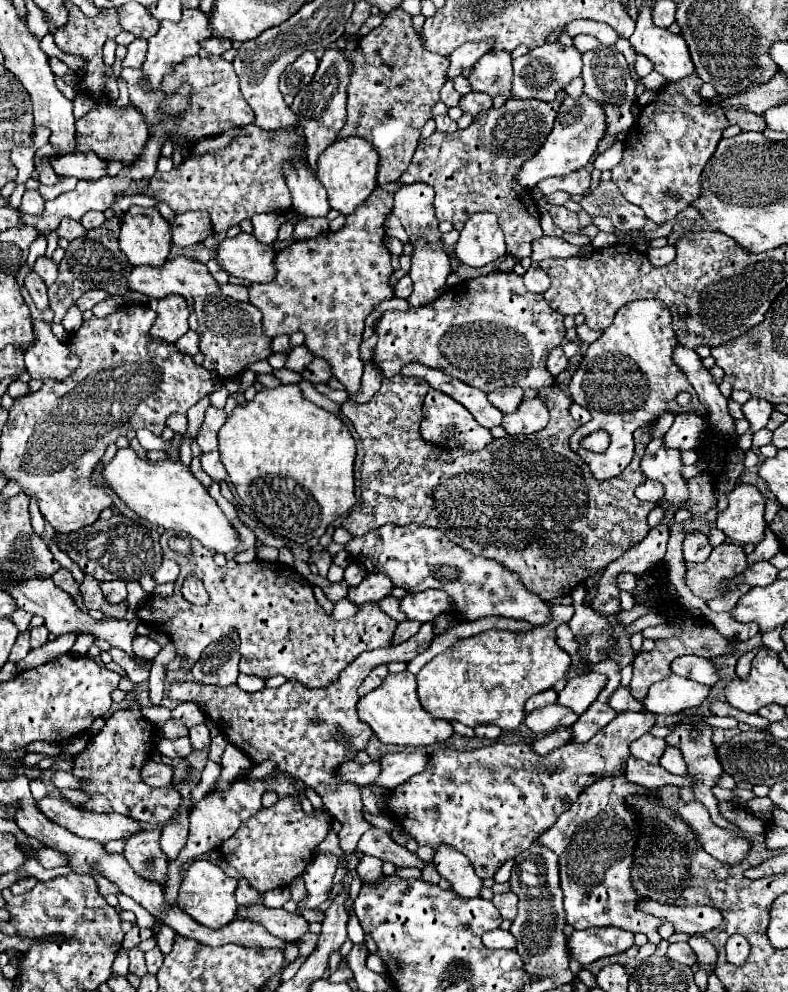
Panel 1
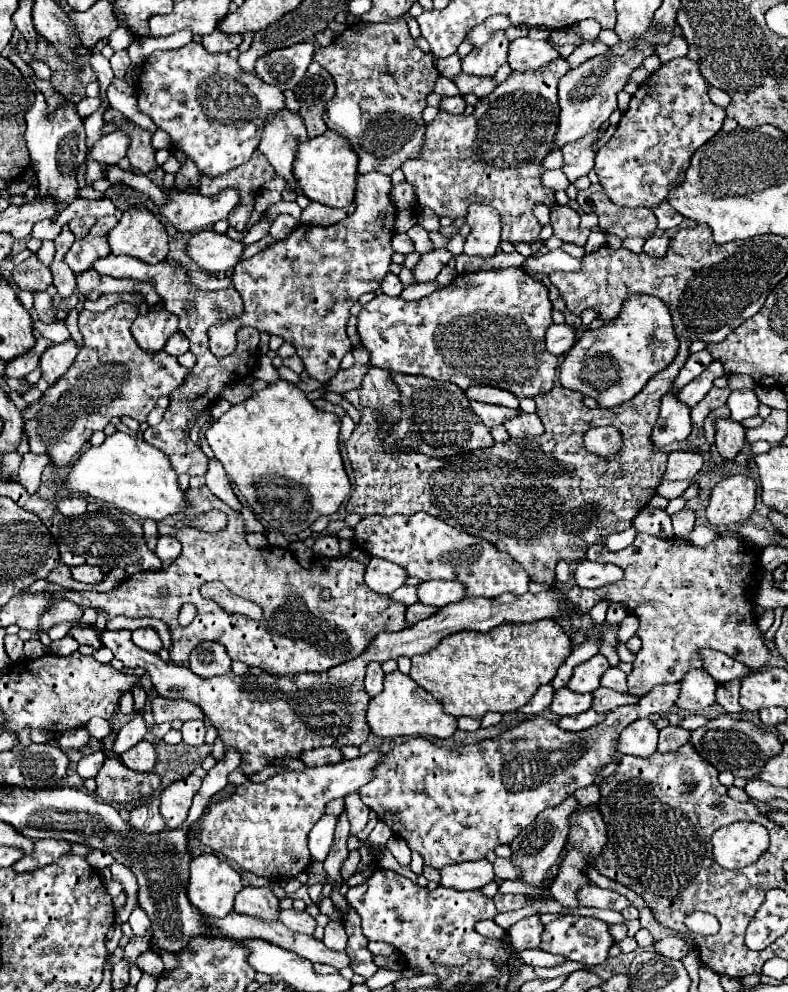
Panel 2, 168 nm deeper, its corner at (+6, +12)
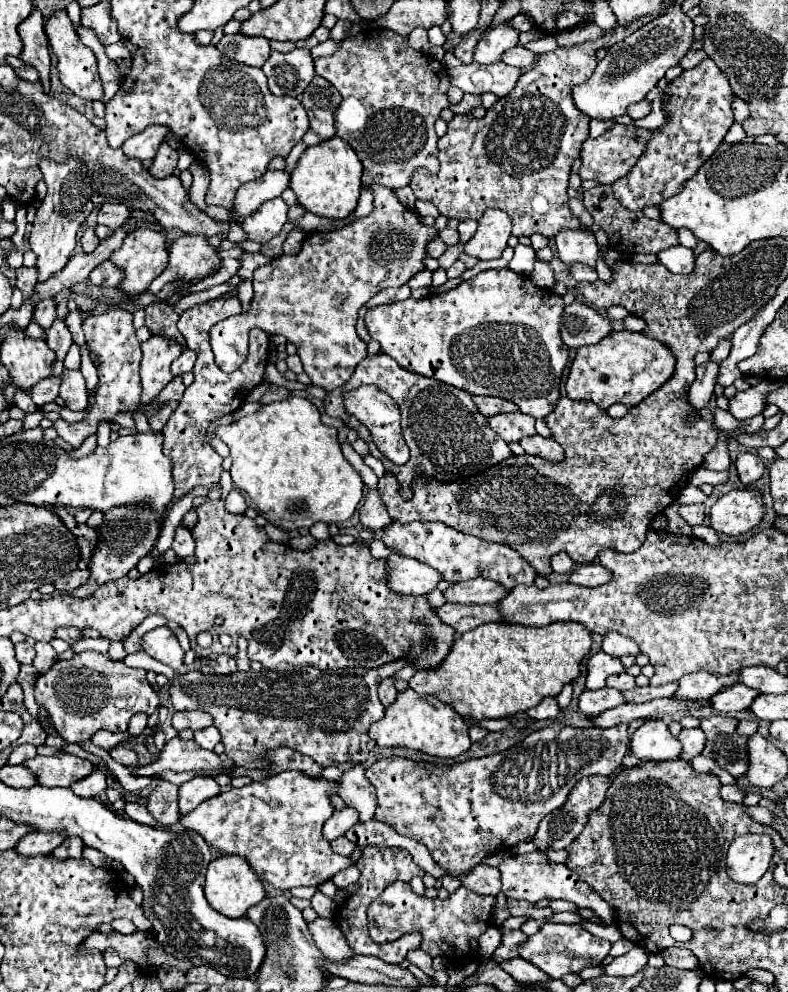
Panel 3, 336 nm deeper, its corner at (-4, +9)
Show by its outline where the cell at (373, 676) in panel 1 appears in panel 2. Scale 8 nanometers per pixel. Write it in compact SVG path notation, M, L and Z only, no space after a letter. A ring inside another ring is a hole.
M369 663L367 673L365 673L365 691L375 697L377 693L383 691L383 669L381 663Z

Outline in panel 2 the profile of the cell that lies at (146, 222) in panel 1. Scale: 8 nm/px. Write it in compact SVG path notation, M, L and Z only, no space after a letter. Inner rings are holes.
M131 205L111 229L109 245L115 255L131 255L155 265L167 257L169 235L145 205Z

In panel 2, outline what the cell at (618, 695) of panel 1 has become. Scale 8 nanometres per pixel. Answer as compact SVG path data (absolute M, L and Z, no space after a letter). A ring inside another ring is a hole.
M611 667L601 677L601 685L603 687L609 687L613 691L619 691L619 693L627 693L627 675L619 667Z

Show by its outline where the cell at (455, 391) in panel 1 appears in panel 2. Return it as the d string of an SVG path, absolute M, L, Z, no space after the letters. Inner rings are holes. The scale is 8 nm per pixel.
M471 401L469 403L471 409L475 411L475 415L479 415L483 419L483 423L487 427L493 427L493 425L501 425L505 419L513 417L515 411L507 409L507 407L499 407L499 405L489 405L489 403L481 403L481 401Z

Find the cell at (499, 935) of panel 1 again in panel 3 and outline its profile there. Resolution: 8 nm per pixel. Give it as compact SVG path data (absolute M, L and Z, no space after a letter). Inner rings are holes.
M489 926L479 938L479 958L491 958L499 942L501 942L501 932L495 926Z

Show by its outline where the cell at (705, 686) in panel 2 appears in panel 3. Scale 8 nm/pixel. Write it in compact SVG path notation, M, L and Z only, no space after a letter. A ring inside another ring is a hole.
M735 684L731 688L725 688L723 692L715 694L711 698L711 706L717 710L717 712L741 712L741 710L747 710L751 706L751 702L755 700L755 696L759 696L761 692L759 690L753 690L745 684Z

